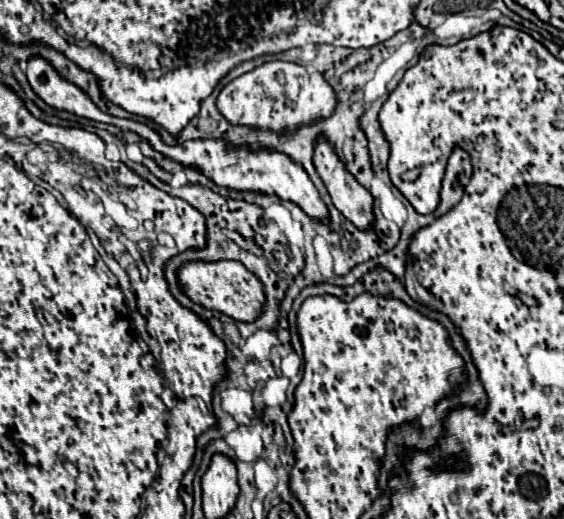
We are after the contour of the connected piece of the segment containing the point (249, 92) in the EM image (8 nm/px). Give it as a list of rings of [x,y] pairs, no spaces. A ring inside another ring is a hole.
[[[267,62],[231,84],[227,84],[219,98],[217,108],[223,118],[233,126],[249,126],[257,130],[295,132],[301,126],[325,120],[333,114],[337,96],[321,74],[307,74],[303,66],[293,62]]]

